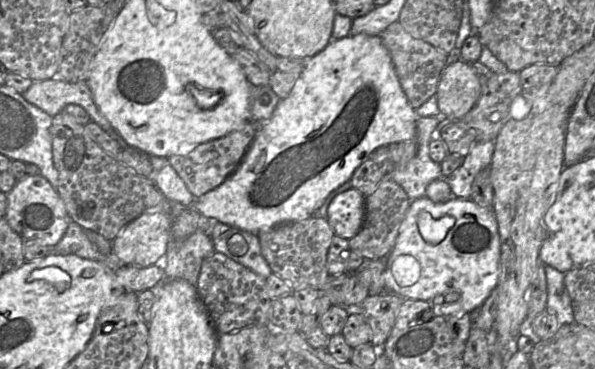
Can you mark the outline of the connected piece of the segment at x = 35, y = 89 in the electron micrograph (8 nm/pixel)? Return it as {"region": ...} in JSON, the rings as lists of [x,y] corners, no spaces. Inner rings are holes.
{"region":[[[54,79],[34,81],[22,95],[27,102],[43,110],[51,117],[61,113],[67,105],[82,106],[89,114],[91,121],[98,124],[121,147],[130,147],[102,115],[94,102],[86,81],[78,83],[67,83]]]}

